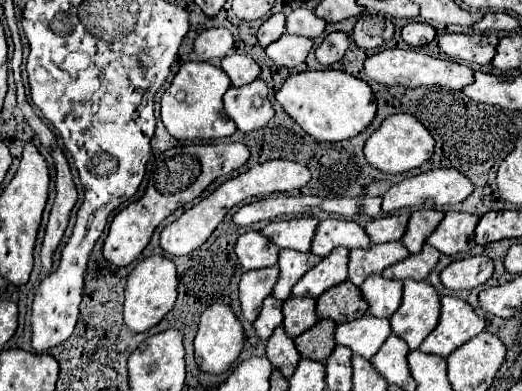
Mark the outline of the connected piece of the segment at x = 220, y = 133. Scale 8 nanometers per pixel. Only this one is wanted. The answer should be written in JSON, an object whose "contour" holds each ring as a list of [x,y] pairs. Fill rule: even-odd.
{"contour":[[[187,61],[171,81],[169,89],[161,97],[161,121],[169,135],[179,141],[213,141],[225,139],[237,131],[235,123],[227,119],[223,111],[223,93],[231,81],[221,67],[203,61]]]}

